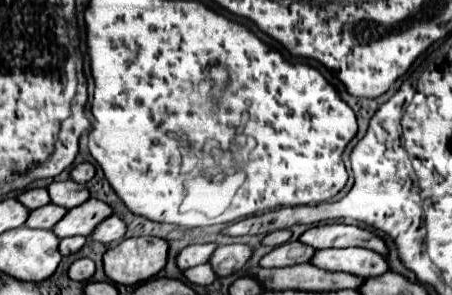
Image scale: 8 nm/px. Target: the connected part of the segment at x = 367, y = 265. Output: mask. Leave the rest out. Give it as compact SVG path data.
M321 249L311 261L327 271L347 271L363 279L389 271L387 259L371 249Z

